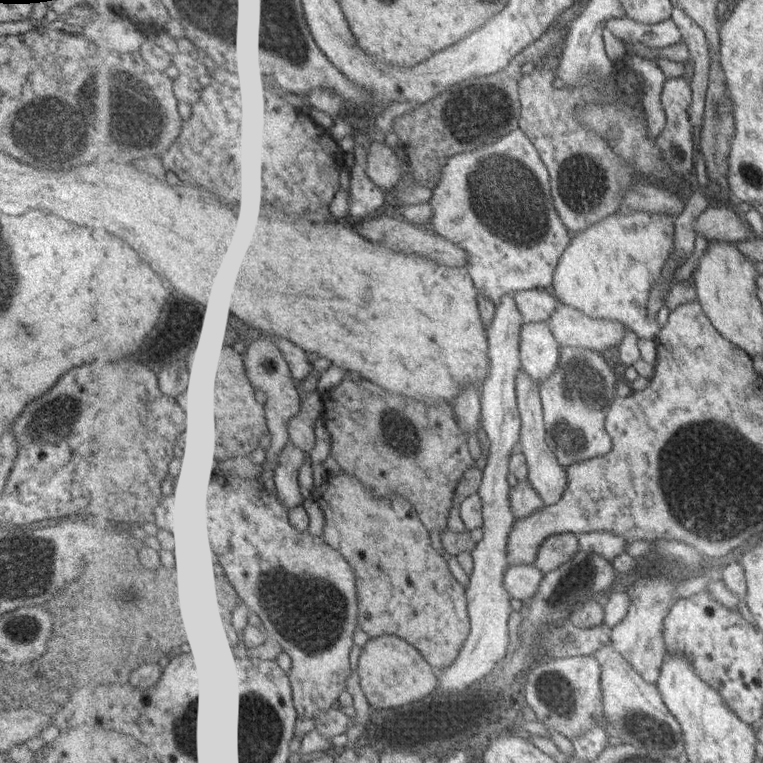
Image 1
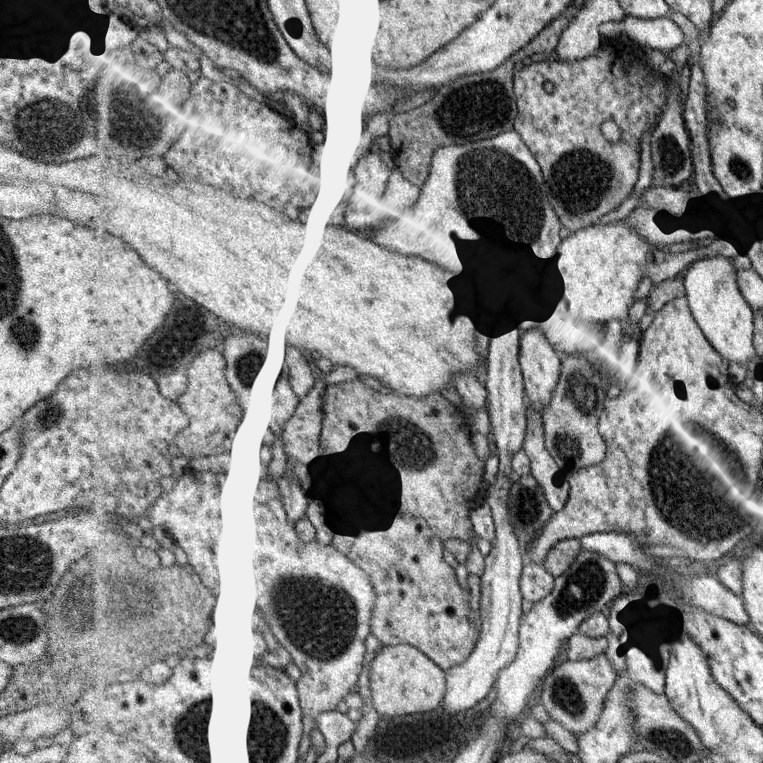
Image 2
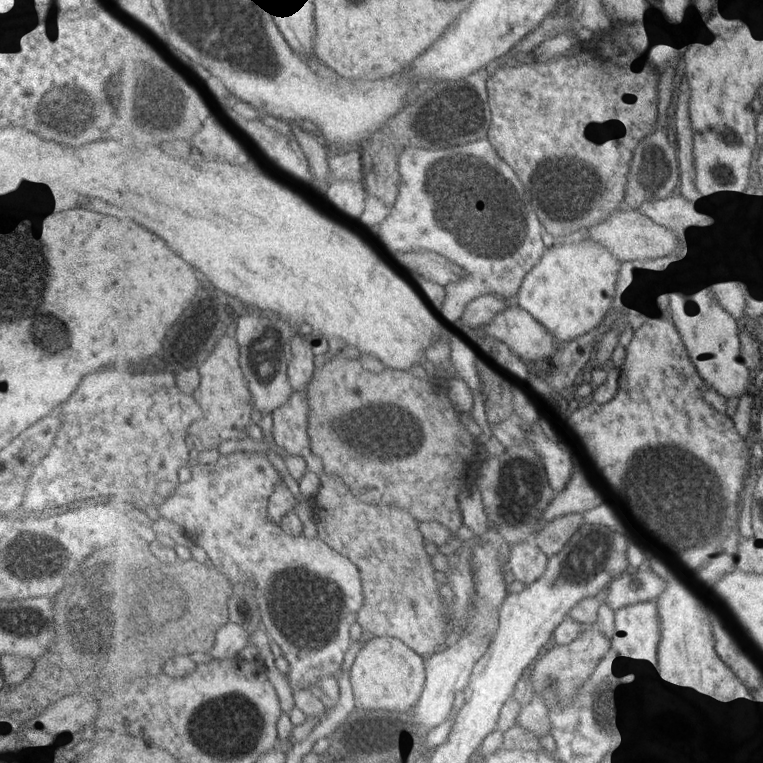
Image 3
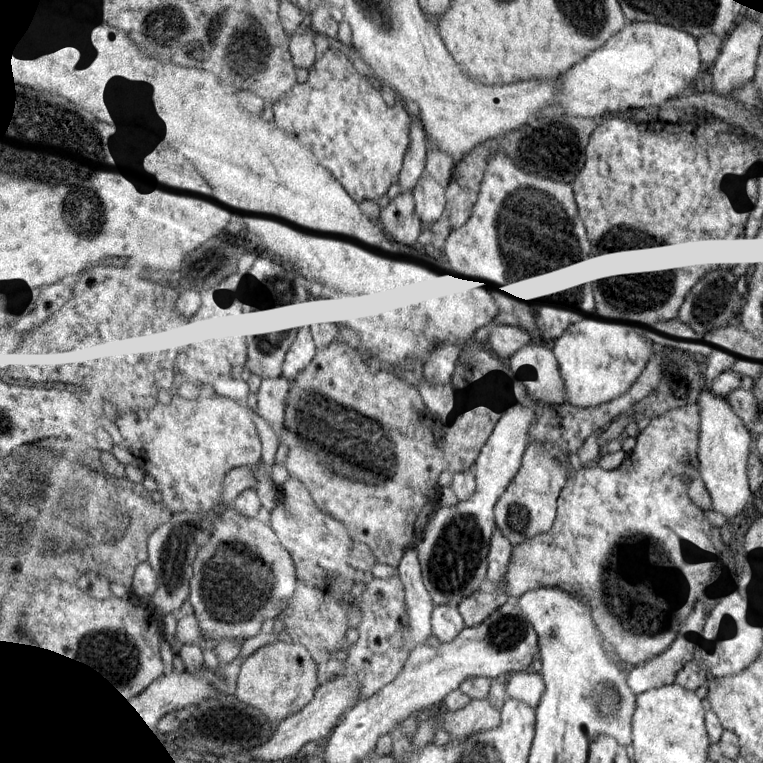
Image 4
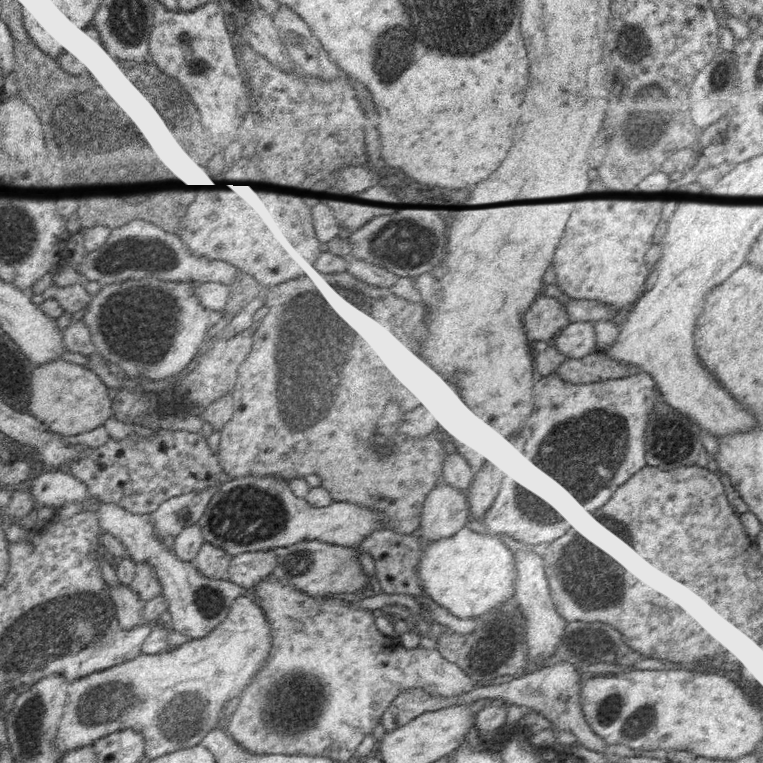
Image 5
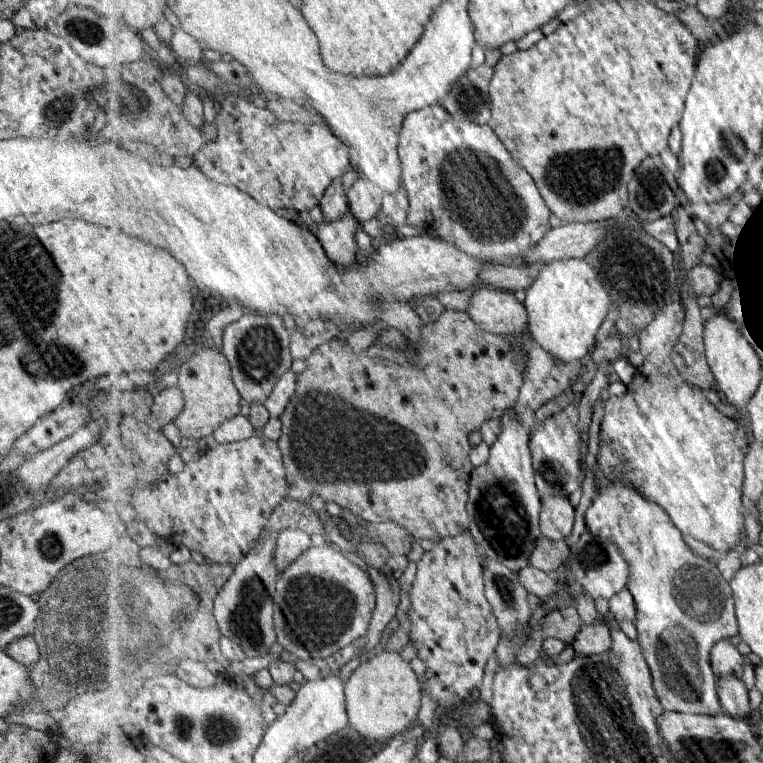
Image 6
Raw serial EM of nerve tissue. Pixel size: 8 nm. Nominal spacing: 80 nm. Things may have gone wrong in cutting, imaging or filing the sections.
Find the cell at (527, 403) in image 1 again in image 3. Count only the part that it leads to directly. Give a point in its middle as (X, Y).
(560, 466)

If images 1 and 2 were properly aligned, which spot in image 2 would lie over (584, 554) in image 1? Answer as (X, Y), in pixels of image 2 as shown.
(585, 559)

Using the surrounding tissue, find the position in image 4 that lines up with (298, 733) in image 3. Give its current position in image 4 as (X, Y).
(177, 695)

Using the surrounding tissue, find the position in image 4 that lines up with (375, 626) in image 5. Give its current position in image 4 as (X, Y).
(603, 474)

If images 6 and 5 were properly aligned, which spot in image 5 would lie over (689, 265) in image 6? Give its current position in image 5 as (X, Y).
(506, 690)

